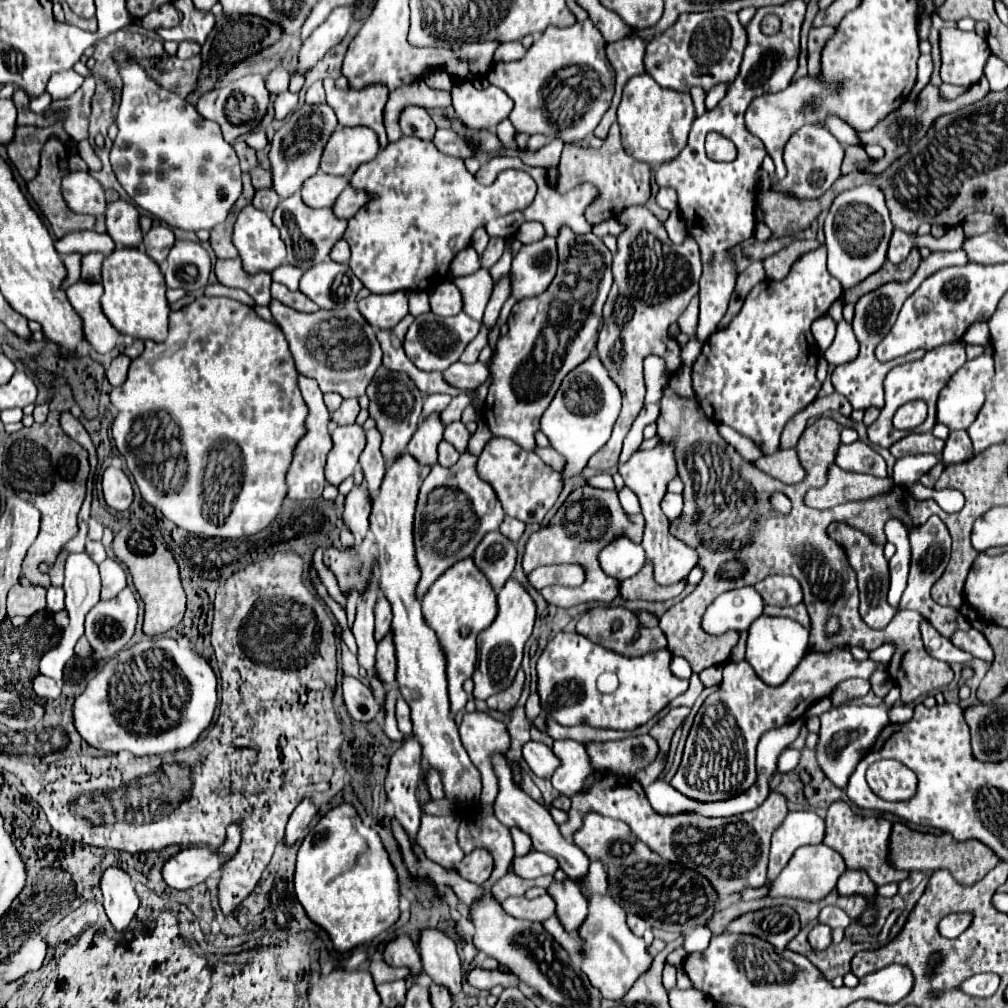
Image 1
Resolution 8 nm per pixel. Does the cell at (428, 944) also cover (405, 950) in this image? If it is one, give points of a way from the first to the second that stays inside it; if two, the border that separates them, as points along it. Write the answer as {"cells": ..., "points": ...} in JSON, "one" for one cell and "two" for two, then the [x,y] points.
{"cells":"two","points":[[416,941],[418,952],[420,952],[421,956],[423,975]]}

